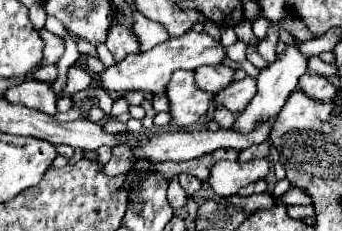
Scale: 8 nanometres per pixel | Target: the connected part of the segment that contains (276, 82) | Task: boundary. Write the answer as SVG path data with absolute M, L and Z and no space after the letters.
M287 46L287 52L283 56L279 56L273 64L269 64L265 70L259 72L257 82L259 82L259 90L257 94L251 98L251 104L247 104L247 108L239 114L235 114L235 122L233 122L233 130L239 132L249 132L251 128L255 128L257 124L261 124L263 120L271 120L273 116L279 114L279 110L283 108L287 96L295 90L297 80L307 72L307 56L303 56L295 46Z

